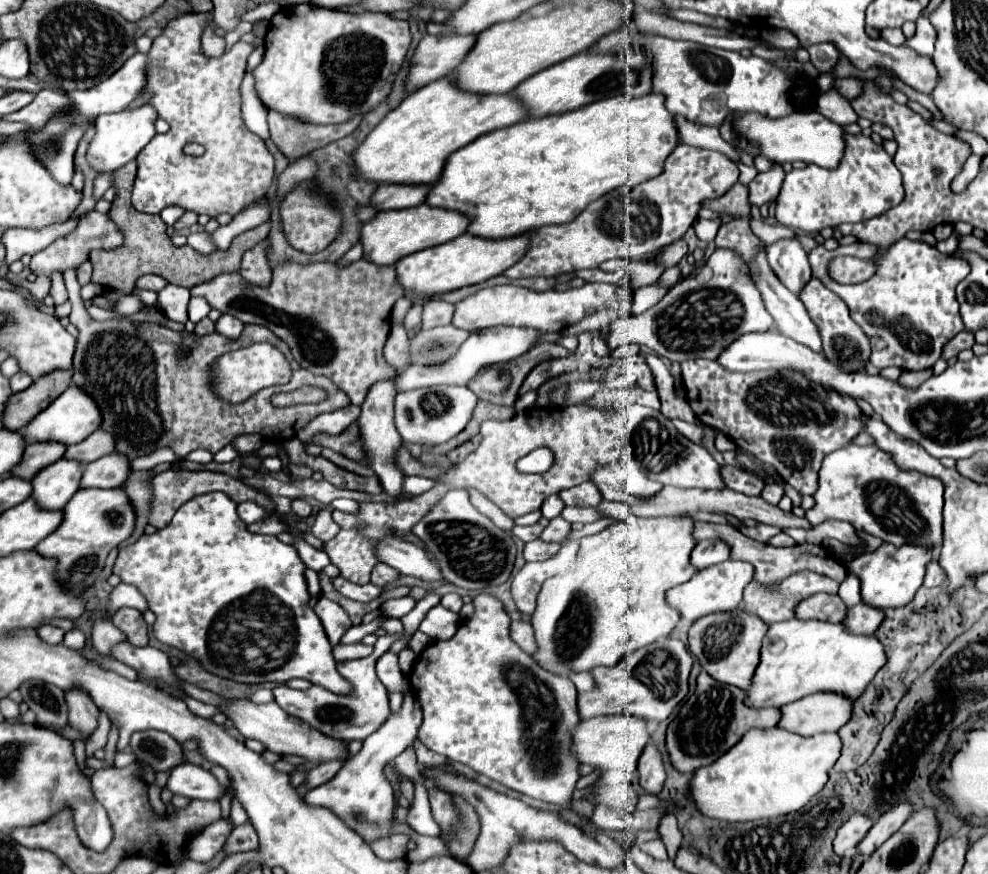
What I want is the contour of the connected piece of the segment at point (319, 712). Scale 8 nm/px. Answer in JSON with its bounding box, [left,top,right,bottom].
[273,594,441,742]

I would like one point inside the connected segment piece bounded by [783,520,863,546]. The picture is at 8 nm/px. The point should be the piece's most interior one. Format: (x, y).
(840, 531)

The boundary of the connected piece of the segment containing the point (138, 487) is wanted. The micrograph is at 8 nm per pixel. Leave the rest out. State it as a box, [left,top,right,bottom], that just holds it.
[119,472,151,548]

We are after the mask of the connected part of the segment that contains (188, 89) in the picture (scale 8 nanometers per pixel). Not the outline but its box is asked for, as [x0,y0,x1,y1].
[131,14,275,216]

